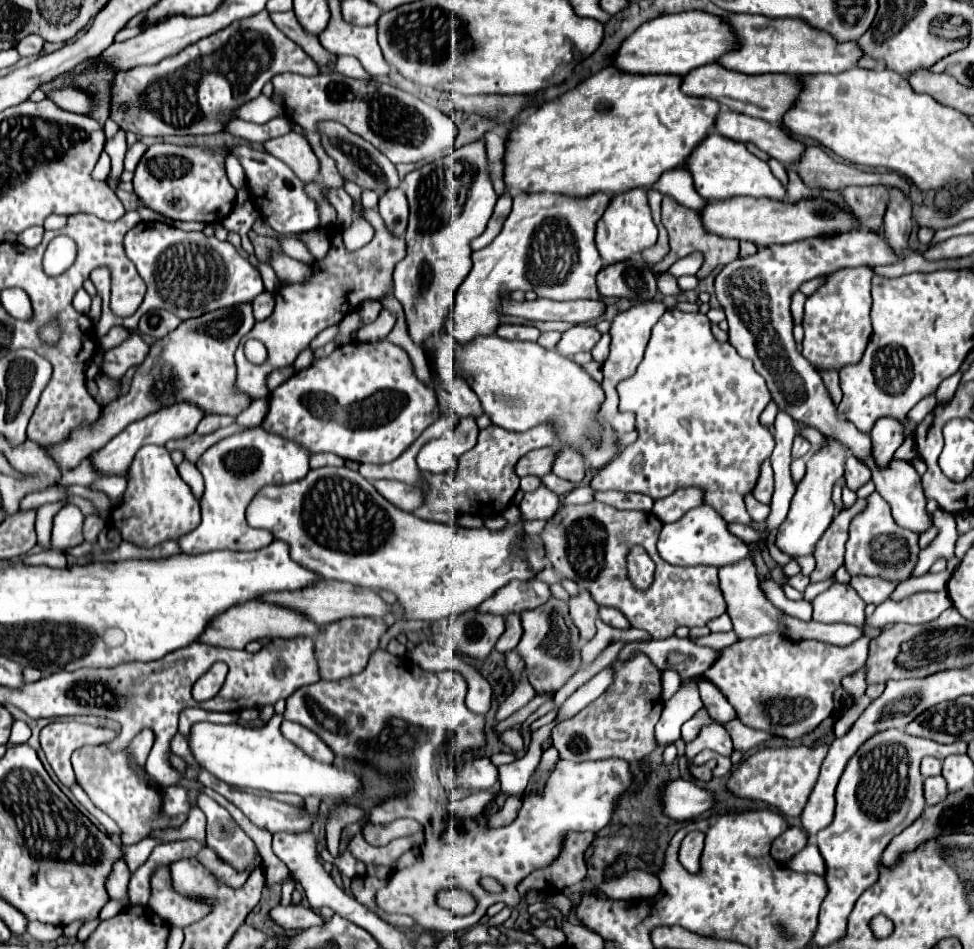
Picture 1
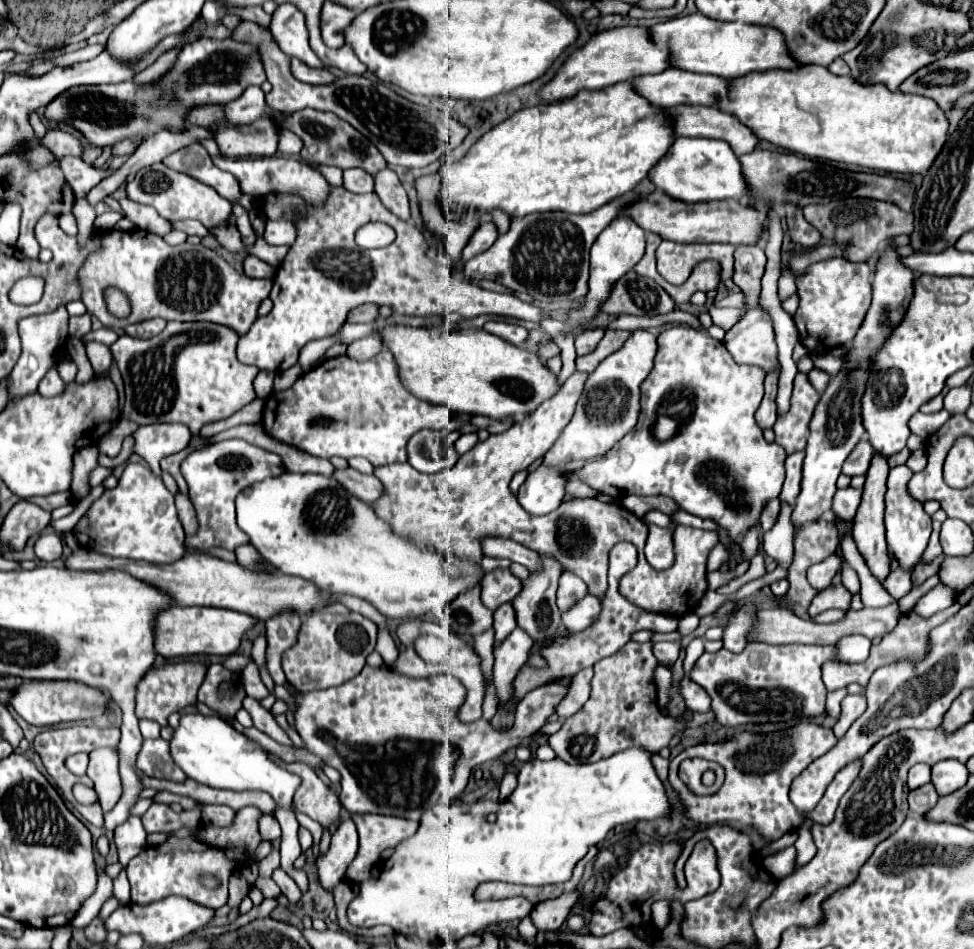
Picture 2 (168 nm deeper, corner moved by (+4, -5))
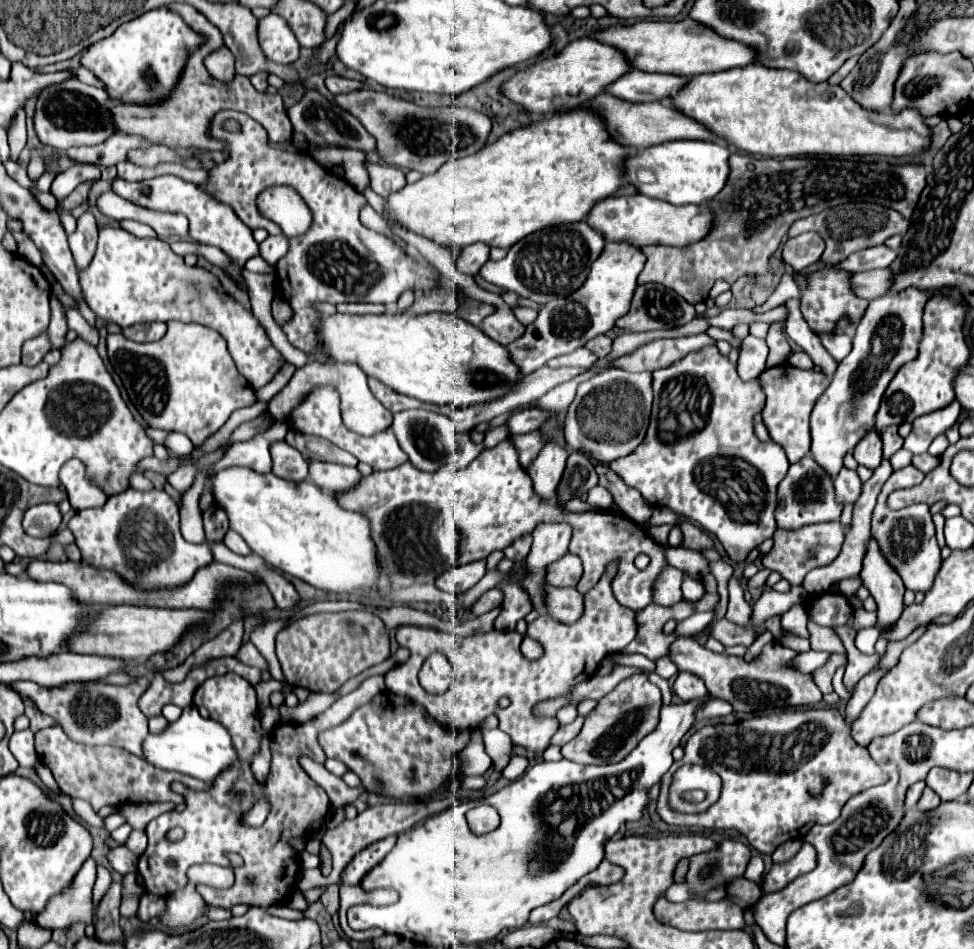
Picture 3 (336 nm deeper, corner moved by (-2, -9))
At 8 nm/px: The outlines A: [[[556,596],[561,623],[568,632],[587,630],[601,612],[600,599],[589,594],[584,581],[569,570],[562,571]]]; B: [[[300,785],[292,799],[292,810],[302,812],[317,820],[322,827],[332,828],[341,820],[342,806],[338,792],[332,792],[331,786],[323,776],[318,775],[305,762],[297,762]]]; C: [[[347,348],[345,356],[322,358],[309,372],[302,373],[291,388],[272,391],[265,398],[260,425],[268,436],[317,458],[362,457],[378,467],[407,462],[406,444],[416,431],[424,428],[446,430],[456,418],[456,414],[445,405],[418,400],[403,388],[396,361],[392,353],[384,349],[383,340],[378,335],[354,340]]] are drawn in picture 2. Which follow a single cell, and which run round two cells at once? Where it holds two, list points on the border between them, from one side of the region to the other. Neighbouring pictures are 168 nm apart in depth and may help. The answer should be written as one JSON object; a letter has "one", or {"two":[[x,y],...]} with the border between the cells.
{"A":{"two":[[588,593],[567,609],[561,611]]},"B":"one","C":{"two":[[383,350],[366,360],[357,360],[347,355],[345,356]]}}

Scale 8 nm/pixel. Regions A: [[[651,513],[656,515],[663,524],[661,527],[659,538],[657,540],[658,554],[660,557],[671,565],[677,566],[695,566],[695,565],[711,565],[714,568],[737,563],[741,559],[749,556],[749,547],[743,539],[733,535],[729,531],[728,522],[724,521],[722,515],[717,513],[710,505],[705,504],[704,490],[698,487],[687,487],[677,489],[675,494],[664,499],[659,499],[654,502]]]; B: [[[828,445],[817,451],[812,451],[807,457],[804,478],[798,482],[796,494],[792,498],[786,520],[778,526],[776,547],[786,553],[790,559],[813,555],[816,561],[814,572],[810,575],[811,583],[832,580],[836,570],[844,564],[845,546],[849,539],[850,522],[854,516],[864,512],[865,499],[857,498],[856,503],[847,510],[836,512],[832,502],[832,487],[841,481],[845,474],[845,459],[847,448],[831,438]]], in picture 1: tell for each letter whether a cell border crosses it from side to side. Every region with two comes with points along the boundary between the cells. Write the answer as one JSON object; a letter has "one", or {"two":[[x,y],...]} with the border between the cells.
{"A":{"two":[[704,504],[695,506],[676,520],[663,524]]},"B":{"two":[[836,512],[823,535],[817,541],[812,552],[813,554]]}}

